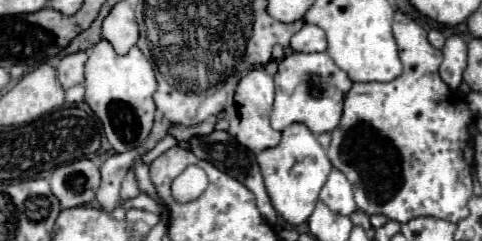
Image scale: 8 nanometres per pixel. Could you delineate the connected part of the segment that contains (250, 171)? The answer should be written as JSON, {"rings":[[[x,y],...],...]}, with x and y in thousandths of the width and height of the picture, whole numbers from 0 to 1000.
{"rings":[[[438,548],[434,564],[400,573],[400,581],[396,581],[396,631],[400,631],[409,656],[417,656],[417,664],[438,672],[446,697],[454,697],[459,714],[475,722],[479,739],[496,747],[512,788],[525,797],[541,896],[546,896],[558,929],[571,929],[571,921],[575,921],[575,880],[566,871],[566,855],[562,855],[562,838],[558,838],[554,788],[550,788],[550,763],[546,763],[546,730],[541,730],[541,714],[537,714],[537,680],[533,680],[529,639],[525,639],[521,622],[512,622],[508,606],[500,606],[500,598],[496,598],[492,581],[483,581],[471,548]]]}

